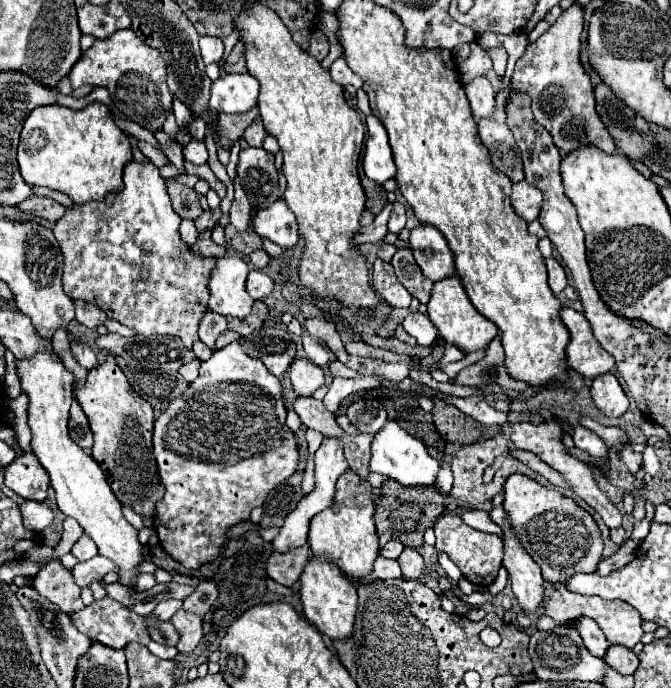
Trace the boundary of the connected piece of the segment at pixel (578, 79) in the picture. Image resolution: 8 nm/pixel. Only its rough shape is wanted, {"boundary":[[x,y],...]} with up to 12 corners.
{"boundary":[[575,3],[513,71],[561,155],[617,147],[579,61]]}

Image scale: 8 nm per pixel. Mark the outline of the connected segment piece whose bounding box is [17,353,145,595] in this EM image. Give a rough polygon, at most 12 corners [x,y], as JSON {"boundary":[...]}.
{"boundary":[[17,361],[31,447],[59,509],[131,595],[145,561],[101,467],[69,437],[73,375]]}

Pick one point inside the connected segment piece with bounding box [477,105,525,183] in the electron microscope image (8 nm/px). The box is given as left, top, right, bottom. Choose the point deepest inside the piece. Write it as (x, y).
(493, 131)

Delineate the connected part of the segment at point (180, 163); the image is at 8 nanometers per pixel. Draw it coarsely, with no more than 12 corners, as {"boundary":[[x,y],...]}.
{"boundary":[[181,145],[163,147],[165,155],[177,169],[185,169]]}

